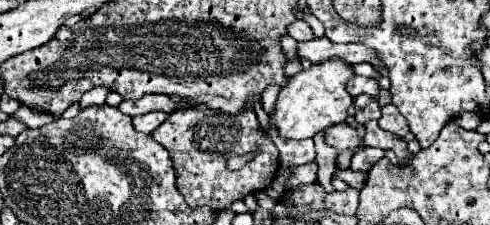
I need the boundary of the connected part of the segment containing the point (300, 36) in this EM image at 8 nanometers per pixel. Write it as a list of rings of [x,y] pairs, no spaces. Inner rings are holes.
[[[296,20],[294,24],[288,26],[288,34],[298,40],[298,42],[306,42],[306,40],[312,40],[314,38],[314,32],[312,28],[304,22],[304,20]]]

